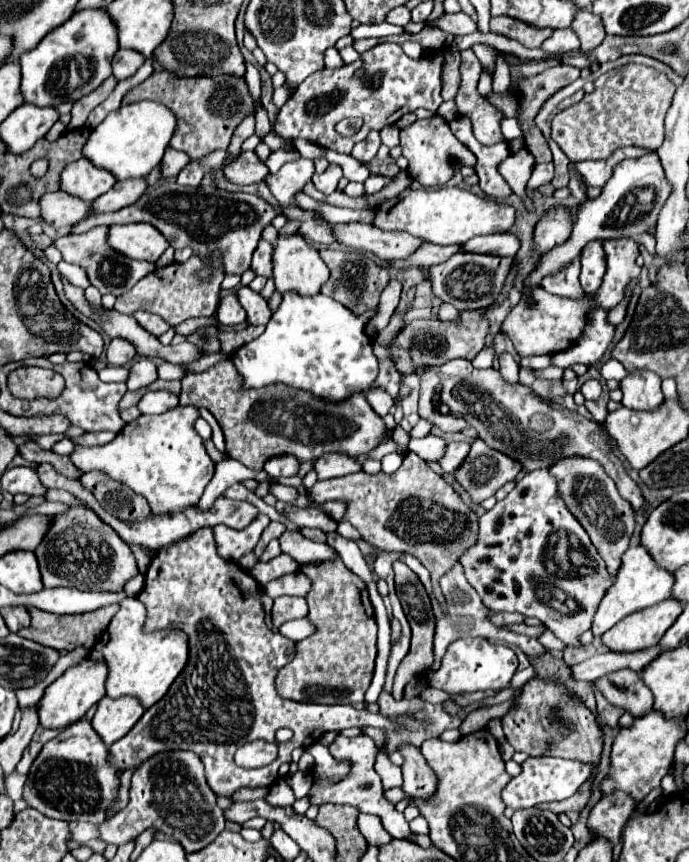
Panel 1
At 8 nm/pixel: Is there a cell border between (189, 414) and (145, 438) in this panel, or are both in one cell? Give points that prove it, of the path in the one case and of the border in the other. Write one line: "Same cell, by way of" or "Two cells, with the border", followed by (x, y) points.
Same cell, by way of (165, 438)

